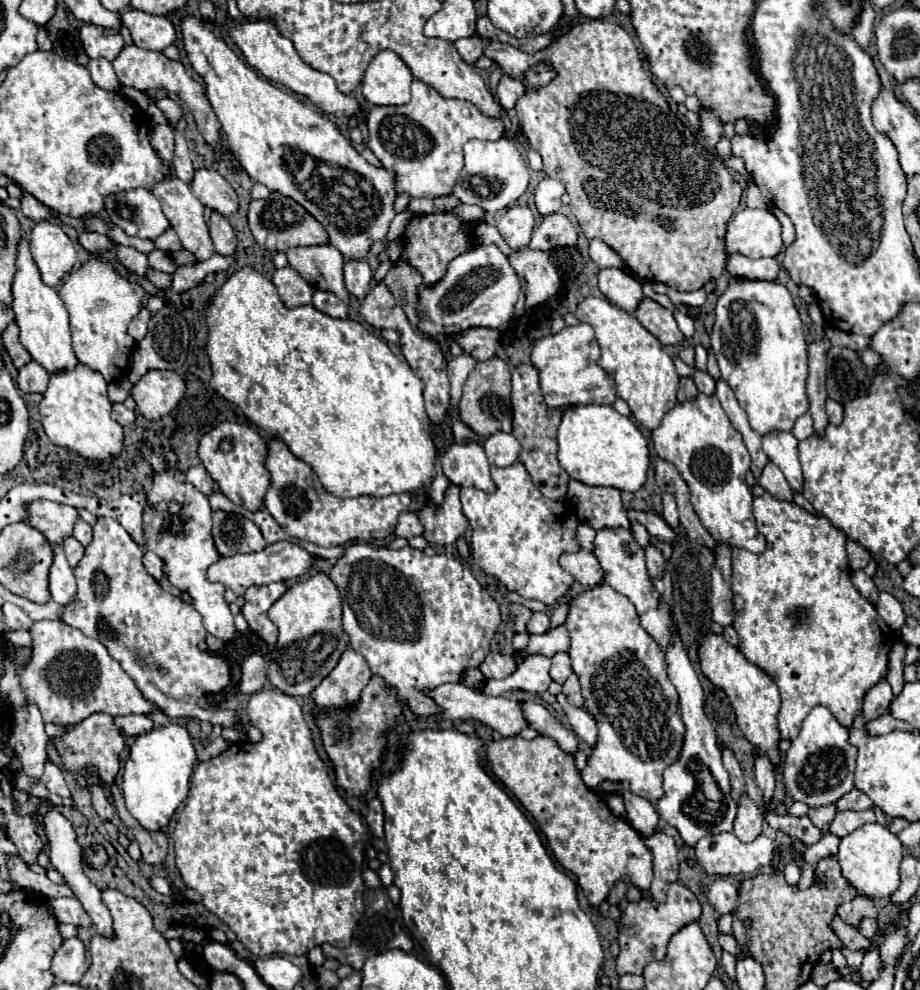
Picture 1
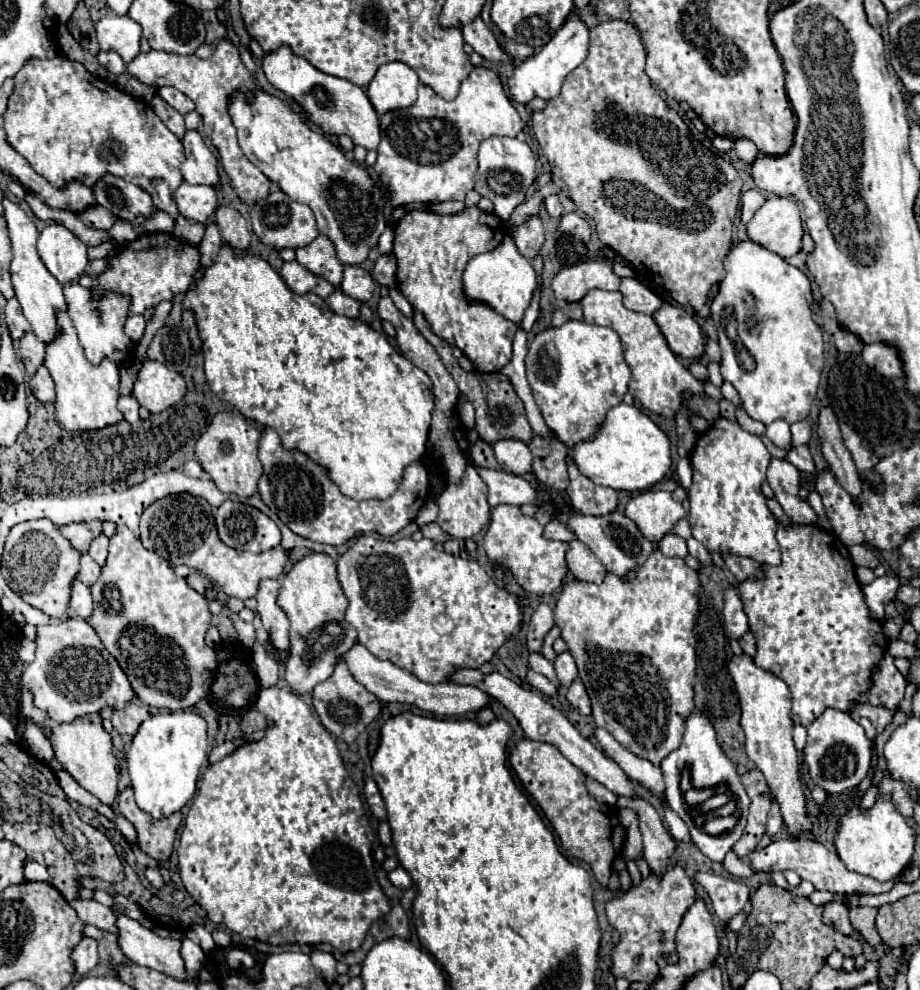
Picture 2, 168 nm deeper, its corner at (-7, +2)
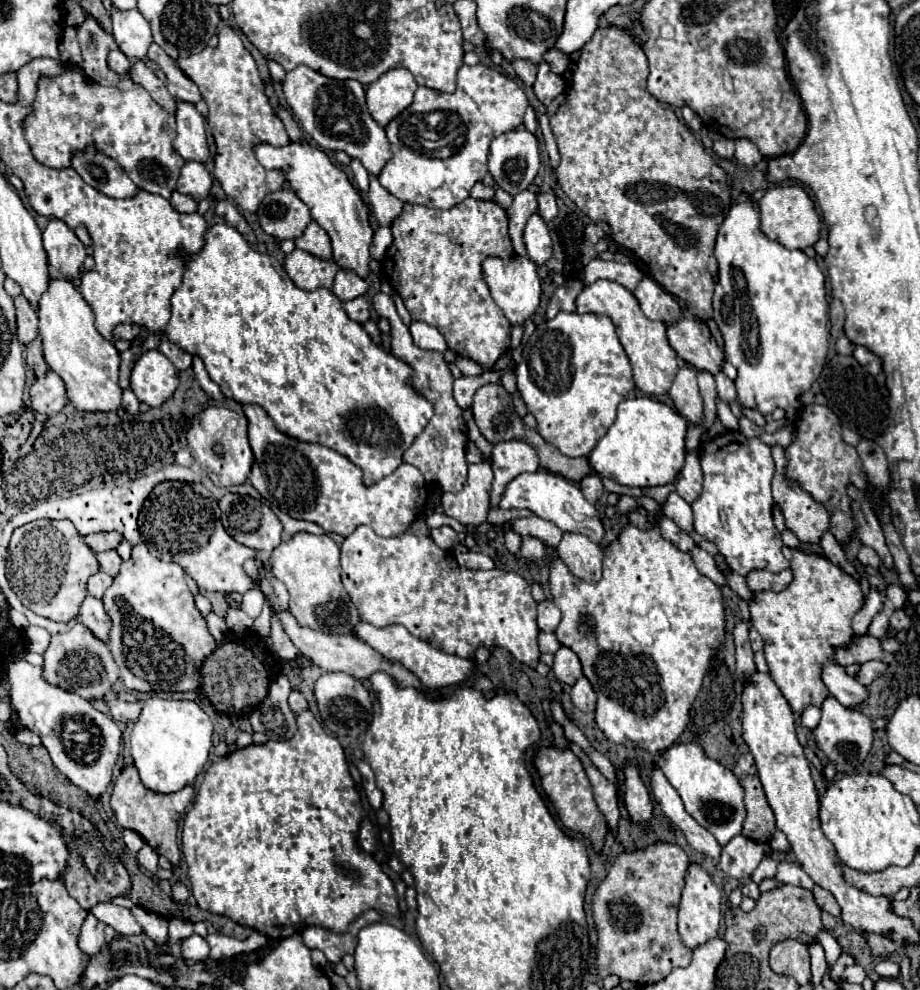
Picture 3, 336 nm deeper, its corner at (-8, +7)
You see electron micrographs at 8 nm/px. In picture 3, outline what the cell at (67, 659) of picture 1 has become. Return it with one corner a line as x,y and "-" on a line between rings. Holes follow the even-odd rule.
74,623
68,631
56,633
50,639
48,649
44,651
44,667
42,677
60,689
66,689
70,693
76,693
88,701
102,699
112,685
118,681
118,665
104,641
100,641
86,625
-
76,687
80,687
76,691

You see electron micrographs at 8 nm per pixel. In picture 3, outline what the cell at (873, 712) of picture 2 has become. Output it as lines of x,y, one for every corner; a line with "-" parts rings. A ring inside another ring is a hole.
824,665
822,681
826,683
830,695
834,695
844,707
860,707
870,699
870,693
854,677
846,675
840,665

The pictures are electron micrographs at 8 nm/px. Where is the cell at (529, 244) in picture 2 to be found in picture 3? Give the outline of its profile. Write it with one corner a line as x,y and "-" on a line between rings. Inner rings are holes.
534,213
526,227
524,227
524,243
526,243
526,253
536,265
544,265
550,255
552,255
552,243
550,243
550,233
544,223
544,219

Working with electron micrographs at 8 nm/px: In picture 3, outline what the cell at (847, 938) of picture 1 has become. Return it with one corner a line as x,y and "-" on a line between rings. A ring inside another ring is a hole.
814,887
812,889
812,893
814,893
814,897
816,897
816,903
818,903
818,907
822,909
822,911
826,911
826,913
830,913
830,915
834,915
834,917
840,917
840,905
838,905
838,901
834,899
834,895
830,893
830,891
826,891
826,889
822,889
822,887

